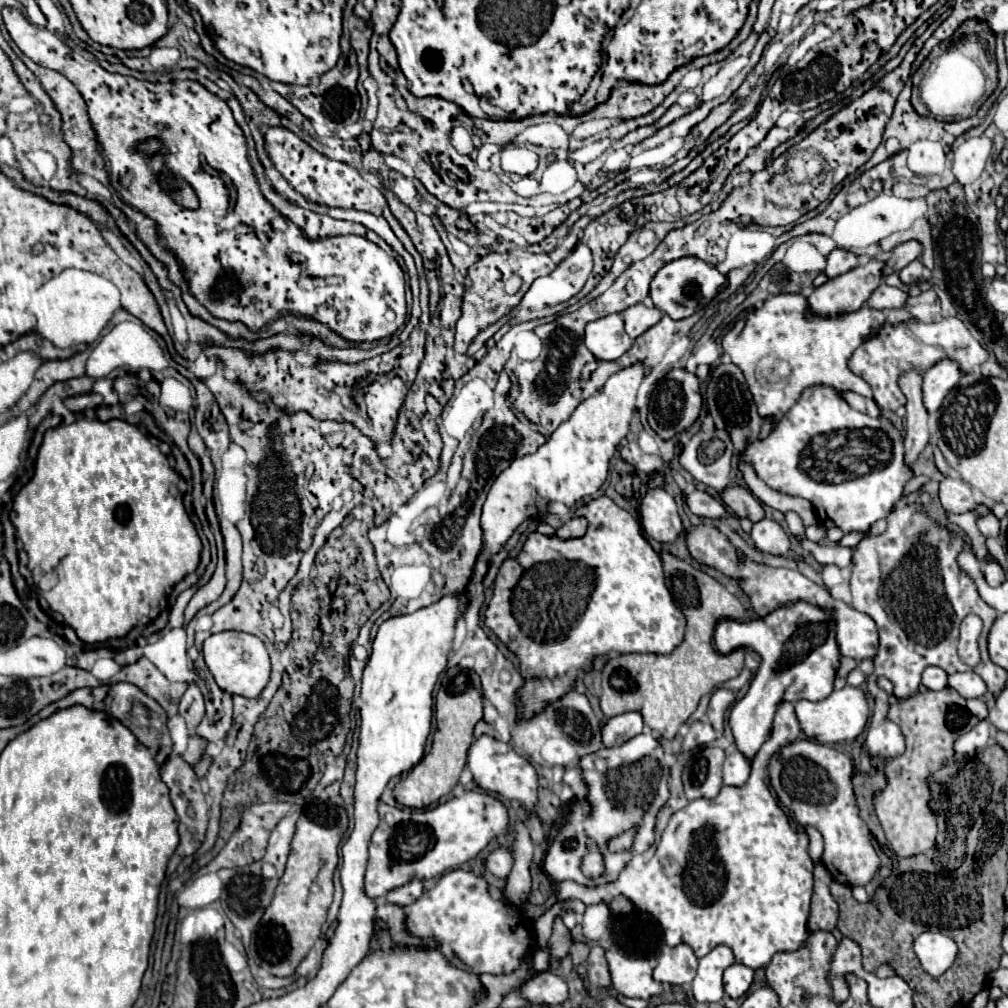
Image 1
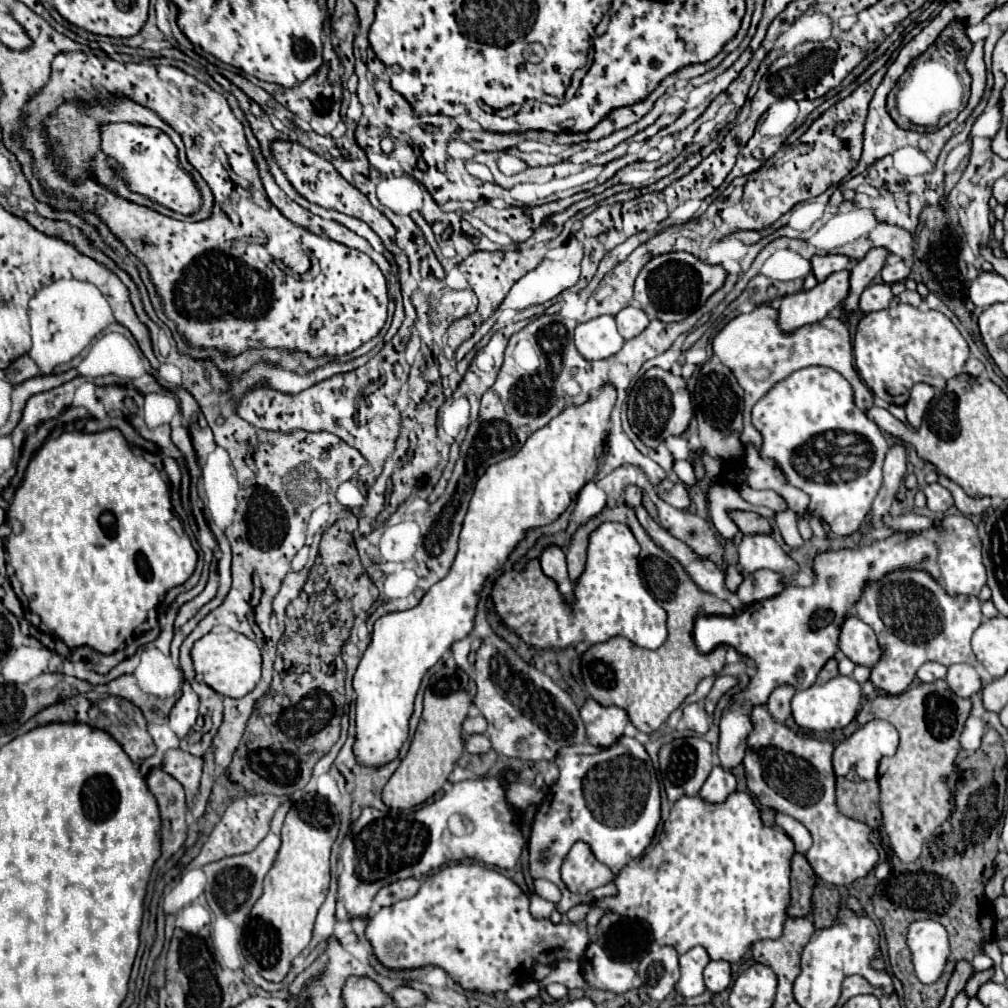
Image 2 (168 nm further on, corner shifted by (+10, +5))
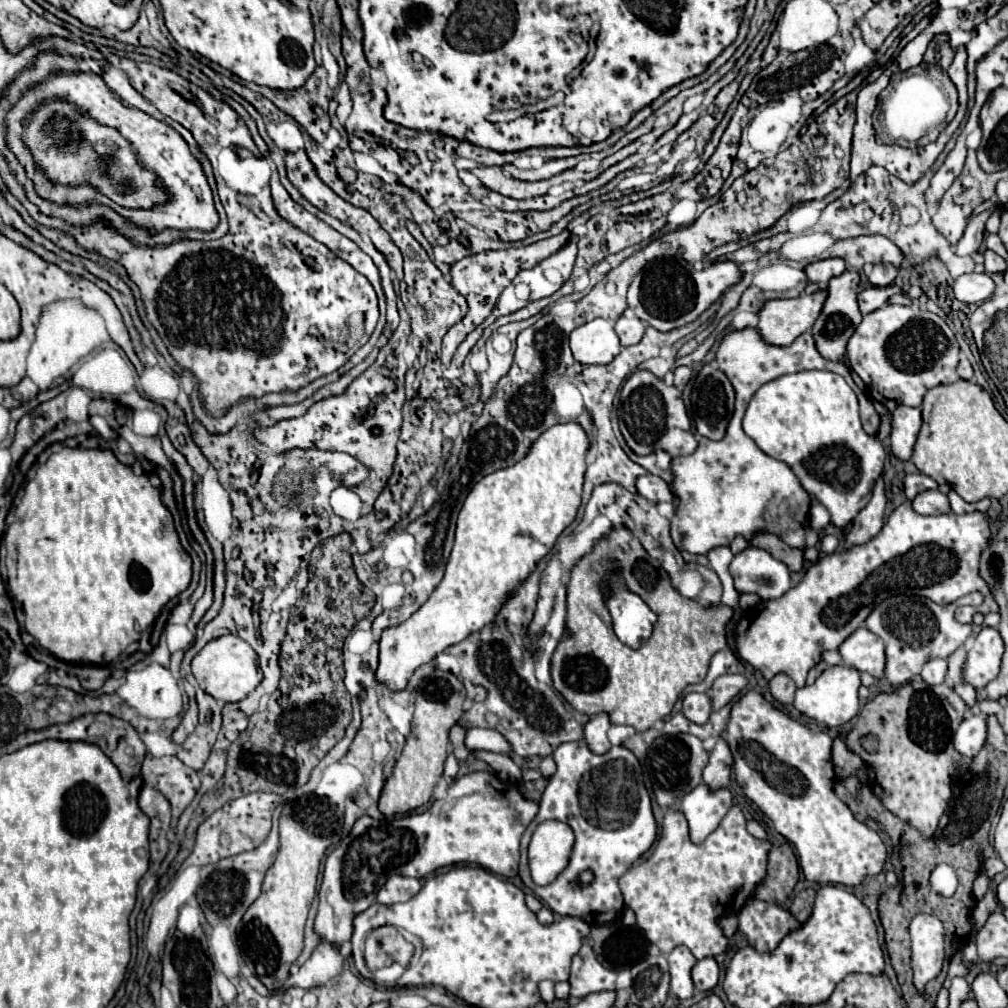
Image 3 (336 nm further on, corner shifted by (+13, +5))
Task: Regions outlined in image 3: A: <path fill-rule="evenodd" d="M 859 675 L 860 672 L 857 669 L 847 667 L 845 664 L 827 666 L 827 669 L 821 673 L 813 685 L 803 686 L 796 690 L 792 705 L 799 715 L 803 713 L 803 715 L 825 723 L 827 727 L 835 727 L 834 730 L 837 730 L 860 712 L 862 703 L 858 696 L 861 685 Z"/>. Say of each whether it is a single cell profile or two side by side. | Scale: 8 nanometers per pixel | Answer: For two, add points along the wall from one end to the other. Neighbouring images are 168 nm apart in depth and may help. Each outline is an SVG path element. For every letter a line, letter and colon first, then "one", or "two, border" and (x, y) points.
A: one

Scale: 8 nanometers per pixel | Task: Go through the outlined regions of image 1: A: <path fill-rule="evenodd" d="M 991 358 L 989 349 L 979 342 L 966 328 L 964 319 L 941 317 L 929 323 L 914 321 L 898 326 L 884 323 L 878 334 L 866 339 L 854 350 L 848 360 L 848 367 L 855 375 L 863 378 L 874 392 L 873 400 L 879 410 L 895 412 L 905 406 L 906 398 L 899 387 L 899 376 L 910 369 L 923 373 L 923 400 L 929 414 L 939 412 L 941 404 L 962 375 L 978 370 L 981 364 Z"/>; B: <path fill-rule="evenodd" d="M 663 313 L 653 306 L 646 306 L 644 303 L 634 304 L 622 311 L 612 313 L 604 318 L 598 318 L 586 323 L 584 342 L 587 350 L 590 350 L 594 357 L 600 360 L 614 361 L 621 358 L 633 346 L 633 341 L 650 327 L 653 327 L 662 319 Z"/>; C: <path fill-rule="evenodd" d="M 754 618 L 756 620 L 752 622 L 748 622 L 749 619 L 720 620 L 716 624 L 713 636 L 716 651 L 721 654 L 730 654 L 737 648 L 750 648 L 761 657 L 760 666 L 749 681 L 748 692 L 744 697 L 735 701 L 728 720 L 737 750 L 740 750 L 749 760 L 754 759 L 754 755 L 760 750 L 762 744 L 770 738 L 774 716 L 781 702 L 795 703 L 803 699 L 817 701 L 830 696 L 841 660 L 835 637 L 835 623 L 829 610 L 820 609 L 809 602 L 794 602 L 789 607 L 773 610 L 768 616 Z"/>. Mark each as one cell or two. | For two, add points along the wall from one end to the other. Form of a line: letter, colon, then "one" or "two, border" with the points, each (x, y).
A: two, border (923, 373), (942, 357), (949, 357), (959, 366), (962, 374)
B: two, border (622, 313), (625, 331), (633, 339)
C: one

